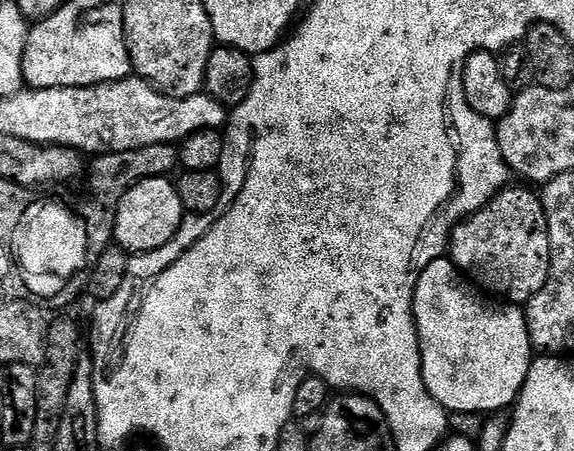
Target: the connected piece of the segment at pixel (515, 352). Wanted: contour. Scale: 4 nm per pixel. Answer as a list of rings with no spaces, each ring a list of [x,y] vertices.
[[[443,258],[432,261],[418,276],[418,281],[414,287],[414,325],[418,328],[418,345],[422,351],[424,386],[432,394],[432,398],[436,398],[436,402],[442,404],[447,413],[476,412],[479,414],[491,414],[509,409],[517,401],[518,392],[524,386],[524,378],[528,378],[528,370],[532,359],[532,345],[530,343],[526,312],[521,307],[509,302],[495,302],[493,299],[487,298],[467,277],[458,271],[457,266],[449,258]]]

